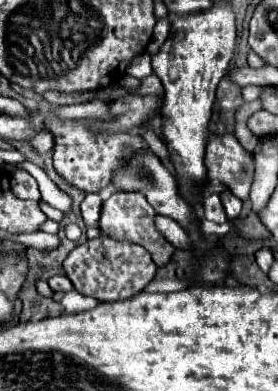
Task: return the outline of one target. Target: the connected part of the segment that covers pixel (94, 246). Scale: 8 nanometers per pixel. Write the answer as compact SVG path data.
M100 235L76 247L66 257L64 271L78 293L90 295L98 301L120 301L140 293L154 279L156 263L142 245L130 241L116 241Z

